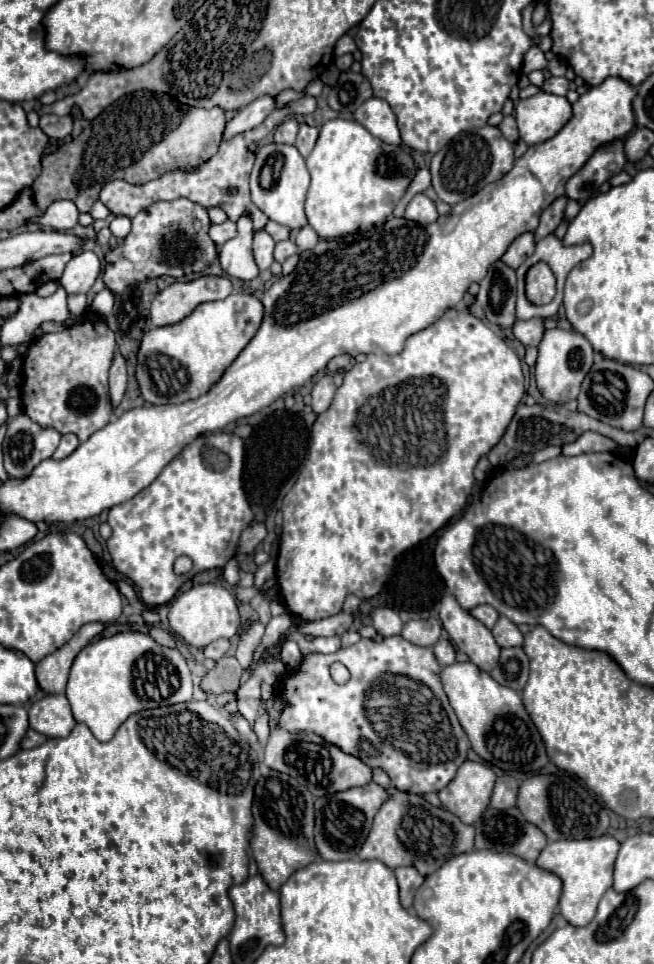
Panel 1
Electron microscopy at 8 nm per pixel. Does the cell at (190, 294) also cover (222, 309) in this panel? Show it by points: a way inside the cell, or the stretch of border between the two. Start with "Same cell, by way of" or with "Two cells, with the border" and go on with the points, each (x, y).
Two cells, with the border (154, 327), (160, 328), (166, 325), (178, 324), (178, 321), (184, 320), (189, 316), (199, 304), (225, 299), (235, 292)

